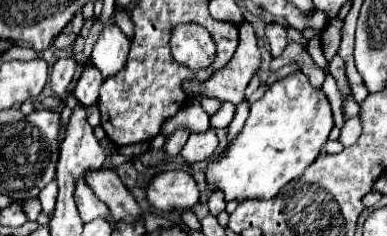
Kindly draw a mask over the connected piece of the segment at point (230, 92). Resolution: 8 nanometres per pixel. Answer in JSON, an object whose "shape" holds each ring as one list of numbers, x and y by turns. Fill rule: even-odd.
{"shape":[[248,22,240,24,240,44,226,68,210,76,206,84,190,84,190,96,194,98,218,98,238,106,244,100,244,90,250,78,260,68,260,48,256,44,254,30]]}

